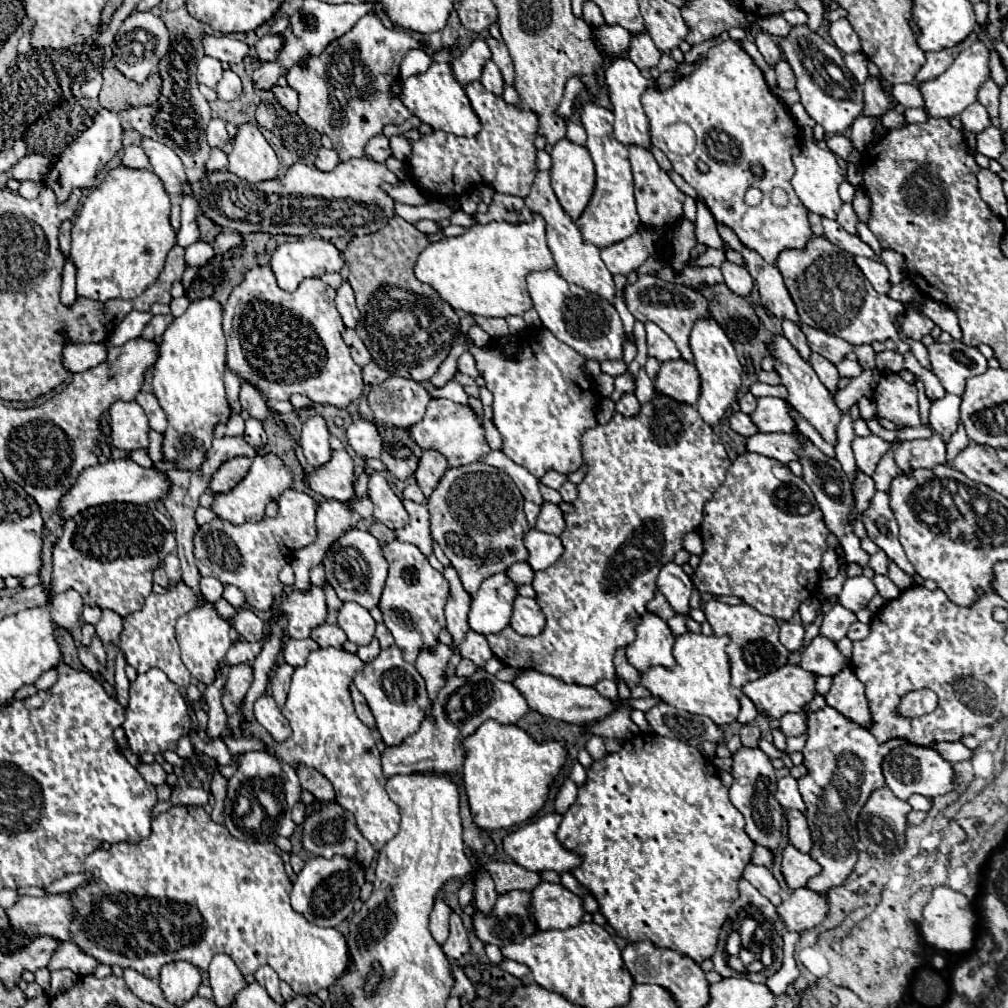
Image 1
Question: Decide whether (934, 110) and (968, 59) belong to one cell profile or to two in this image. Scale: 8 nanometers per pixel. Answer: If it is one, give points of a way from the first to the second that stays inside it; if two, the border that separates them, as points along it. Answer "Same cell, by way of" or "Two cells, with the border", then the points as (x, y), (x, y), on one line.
Same cell, by way of (957, 86)

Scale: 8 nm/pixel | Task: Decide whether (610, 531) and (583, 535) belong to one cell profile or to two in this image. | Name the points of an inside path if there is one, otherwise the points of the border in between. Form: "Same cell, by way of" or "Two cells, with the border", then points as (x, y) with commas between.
Same cell, by way of (592, 540)

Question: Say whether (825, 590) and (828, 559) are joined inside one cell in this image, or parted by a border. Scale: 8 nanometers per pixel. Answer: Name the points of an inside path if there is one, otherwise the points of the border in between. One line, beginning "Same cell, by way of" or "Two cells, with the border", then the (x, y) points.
Two cells, with the border (824, 578), (835, 578), (835, 576), (839, 573), (839, 566)

